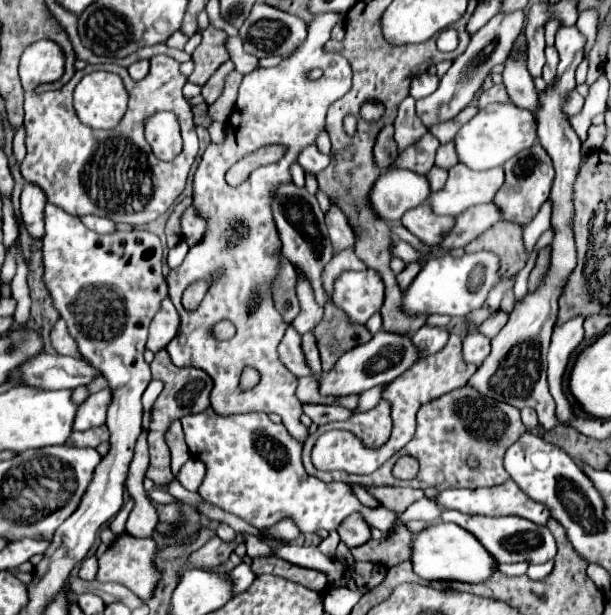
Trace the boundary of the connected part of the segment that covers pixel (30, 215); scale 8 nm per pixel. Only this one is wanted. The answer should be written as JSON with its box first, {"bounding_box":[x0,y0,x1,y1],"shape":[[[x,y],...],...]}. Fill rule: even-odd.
{"bounding_box":[20,182,48,238],"shape":[[[30,182],[24,184],[22,196],[20,196],[20,210],[22,210],[26,230],[30,232],[32,238],[44,236],[44,204],[46,202],[48,202],[46,194],[40,186],[34,186]]]}

